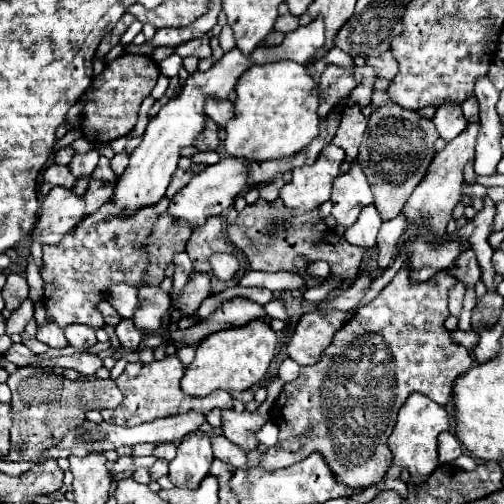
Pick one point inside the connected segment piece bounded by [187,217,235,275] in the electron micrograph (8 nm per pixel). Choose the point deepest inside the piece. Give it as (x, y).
(209, 239)

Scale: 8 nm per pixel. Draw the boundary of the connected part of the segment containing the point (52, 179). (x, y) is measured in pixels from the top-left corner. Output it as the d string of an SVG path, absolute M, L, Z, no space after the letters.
M49 165L43 173L43 183L41 183L41 193L47 195L53 187L67 187L71 189L75 185L75 177L71 177L69 169L65 165Z

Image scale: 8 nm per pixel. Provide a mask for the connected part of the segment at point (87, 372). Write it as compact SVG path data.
M73 353L73 355L67 355L67 357L55 357L55 359L37 357L35 365L45 365L45 367L51 367L51 365L73 367L73 369L77 369L81 375L91 377L91 375L95 375L95 371L103 365L103 359L97 357L95 353Z

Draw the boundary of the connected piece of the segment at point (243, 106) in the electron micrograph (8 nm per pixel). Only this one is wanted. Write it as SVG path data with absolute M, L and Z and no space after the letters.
M279 61L271 65L253 65L239 77L235 85L235 117L227 123L227 139L223 141L225 151L231 157L243 157L249 161L269 161L269 159L283 159L295 155L299 149L303 149L311 139L319 133L319 93L315 79L307 73L305 65L293 63L293 61Z

